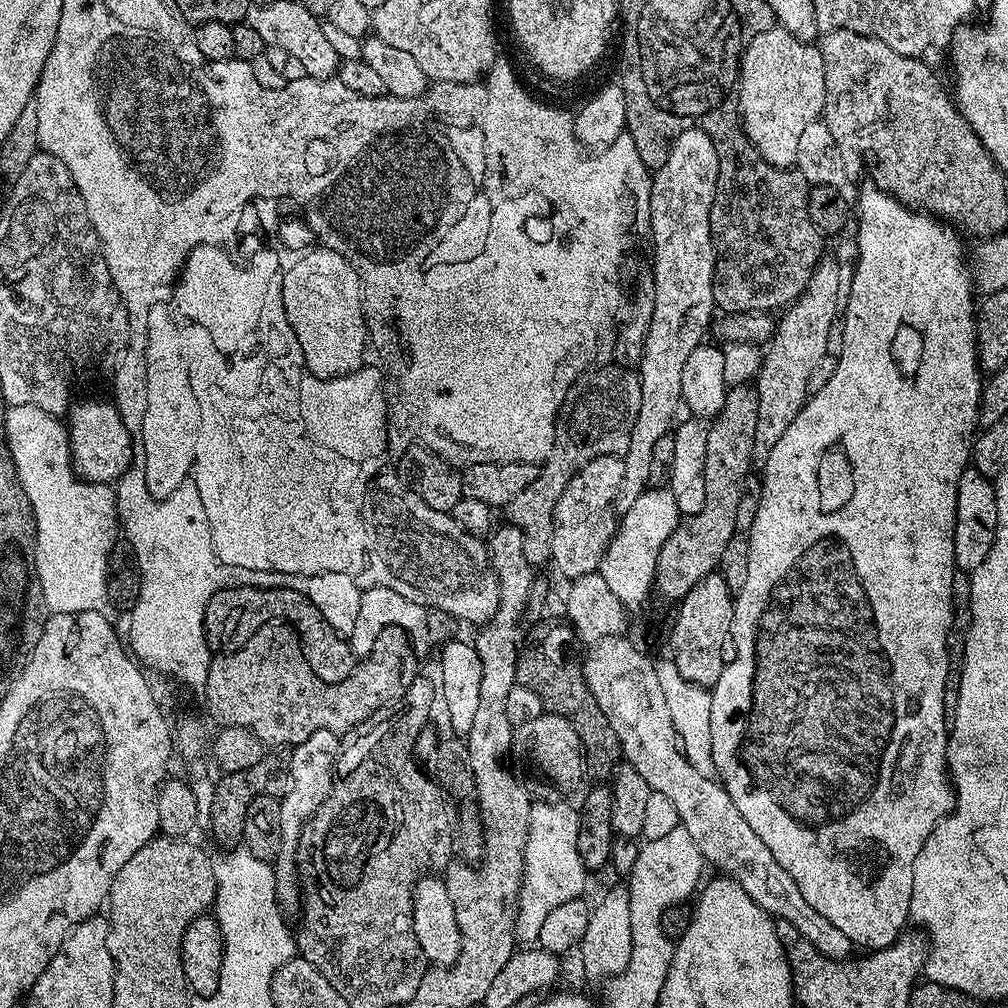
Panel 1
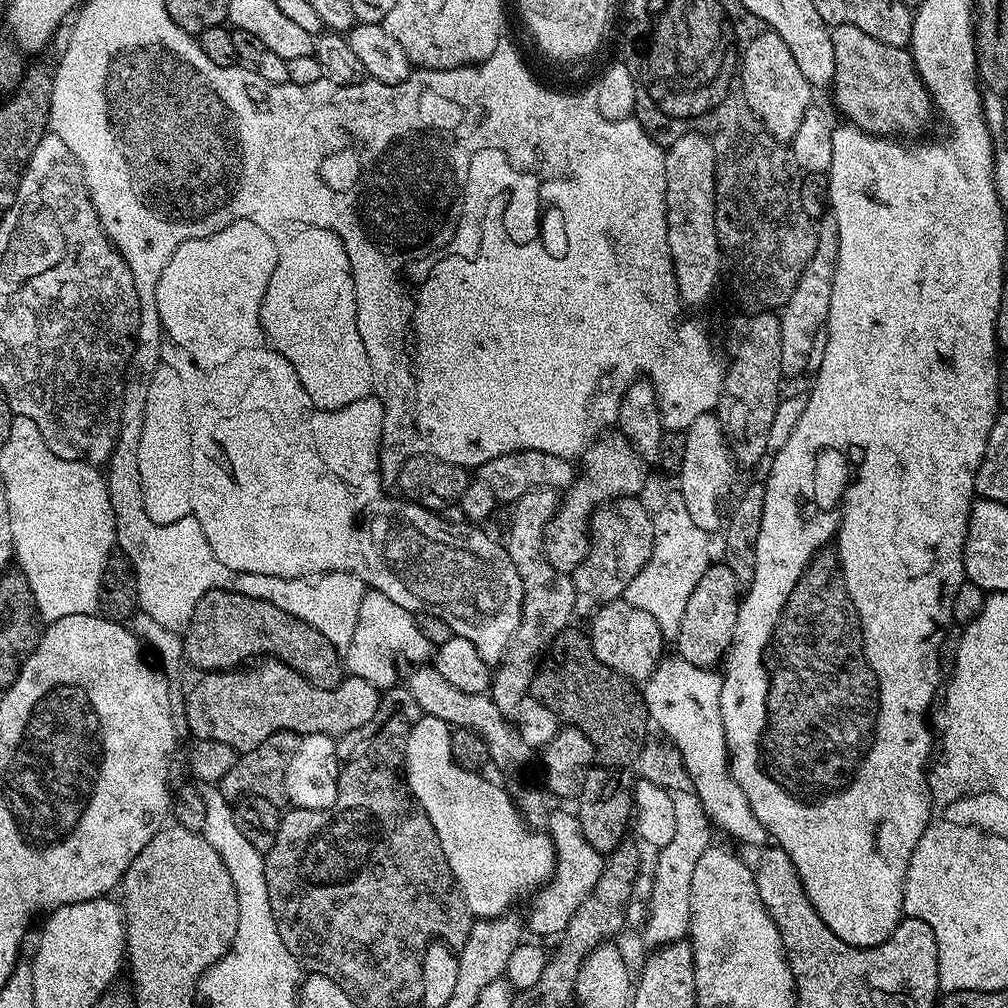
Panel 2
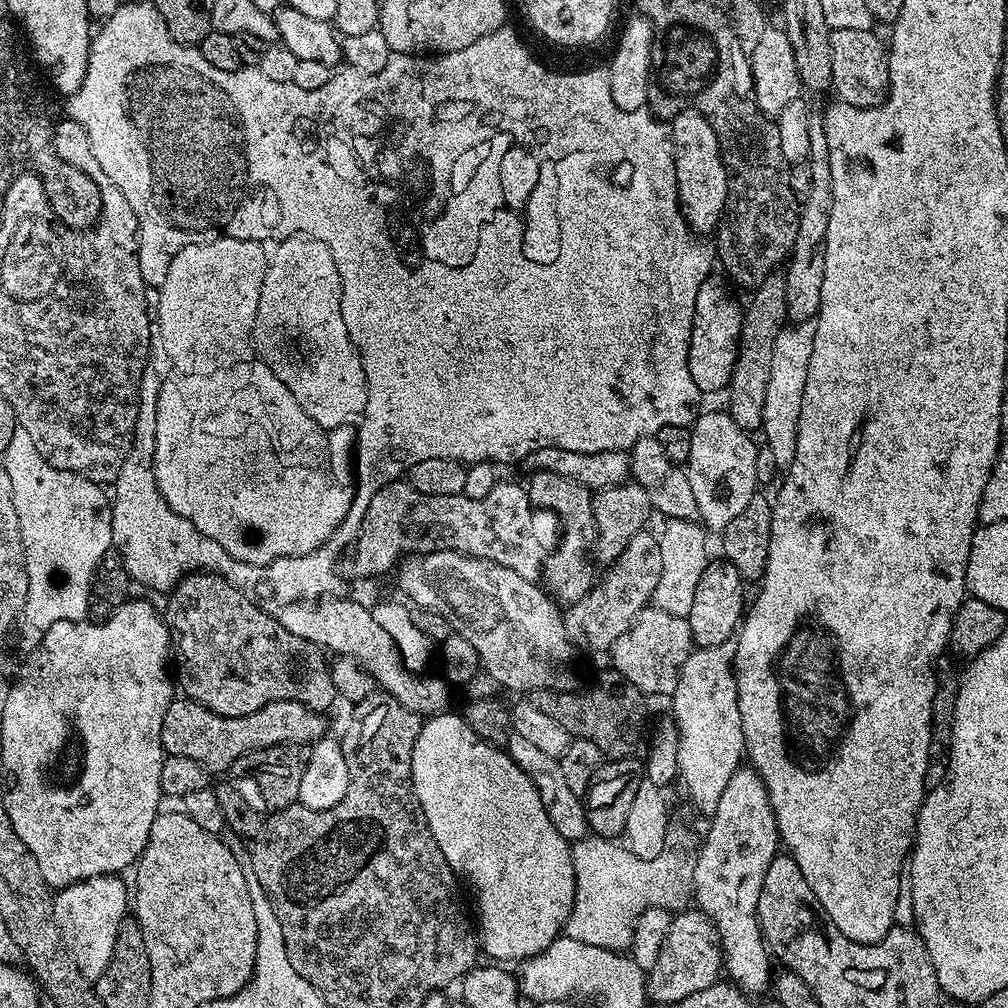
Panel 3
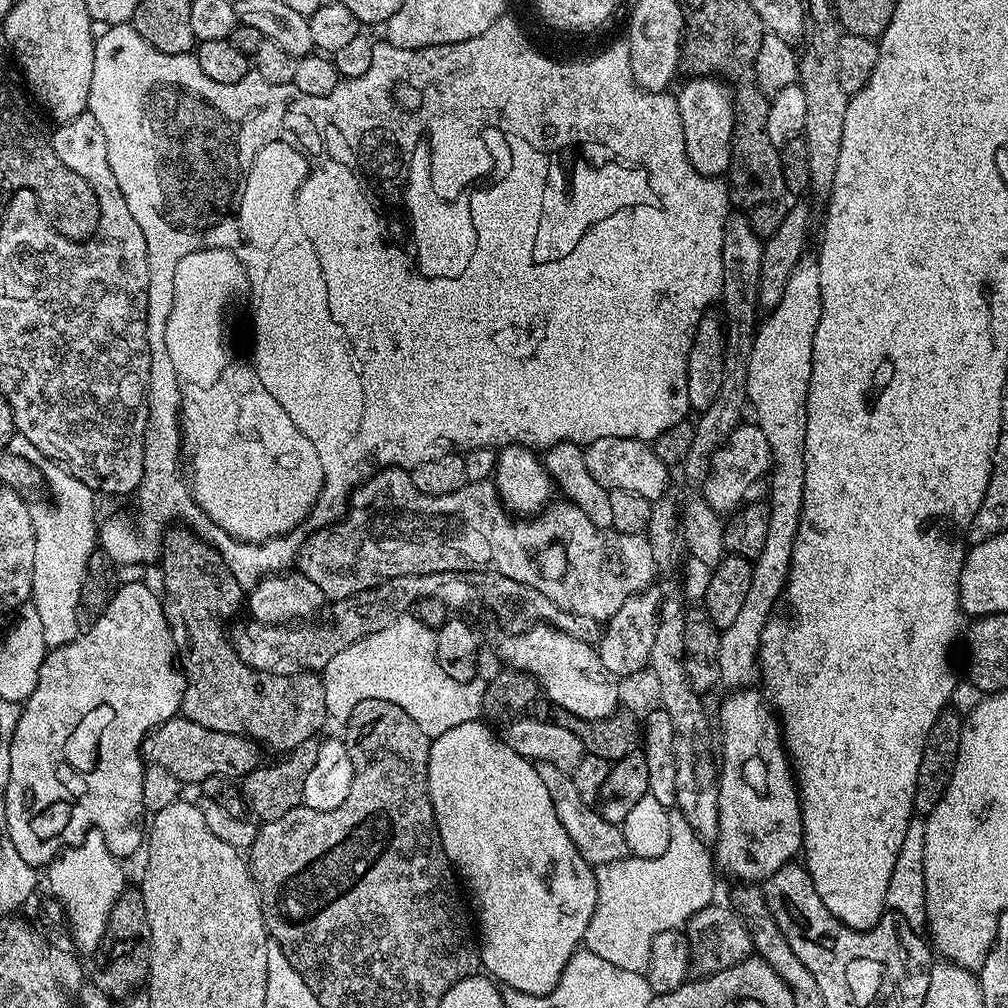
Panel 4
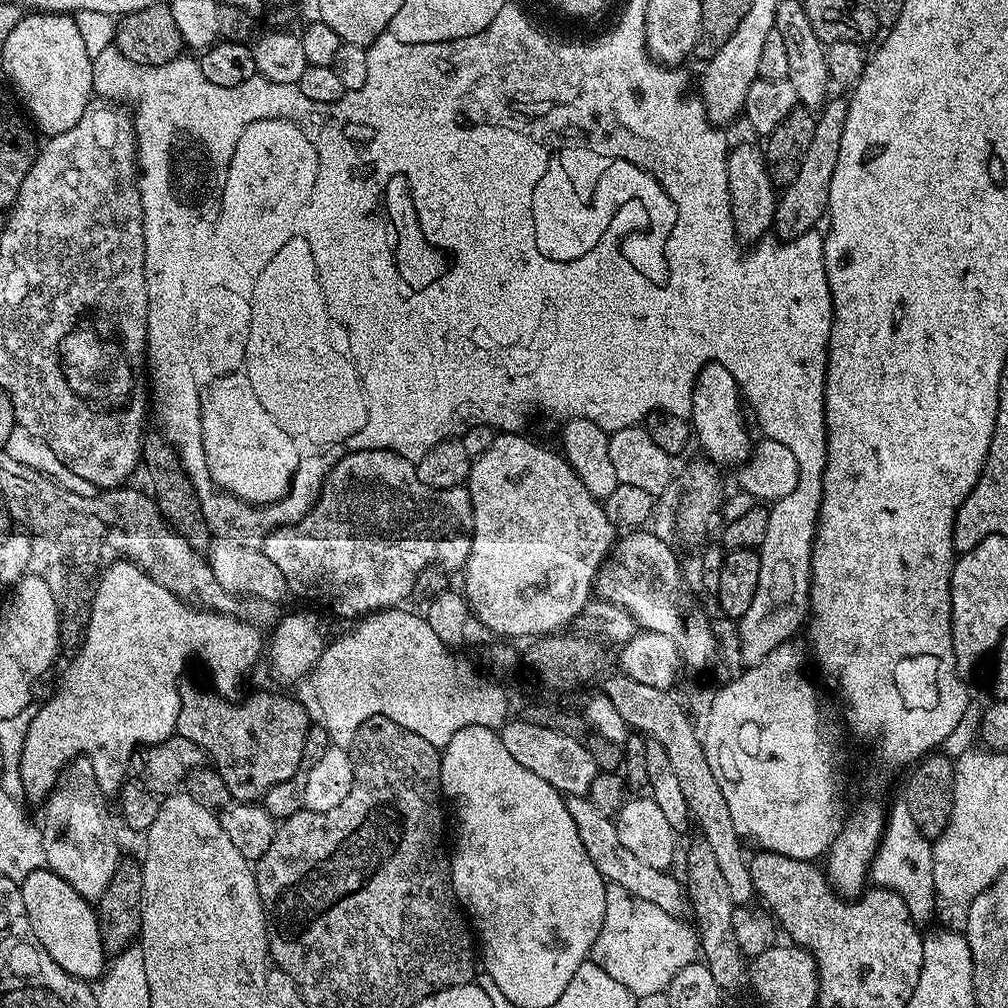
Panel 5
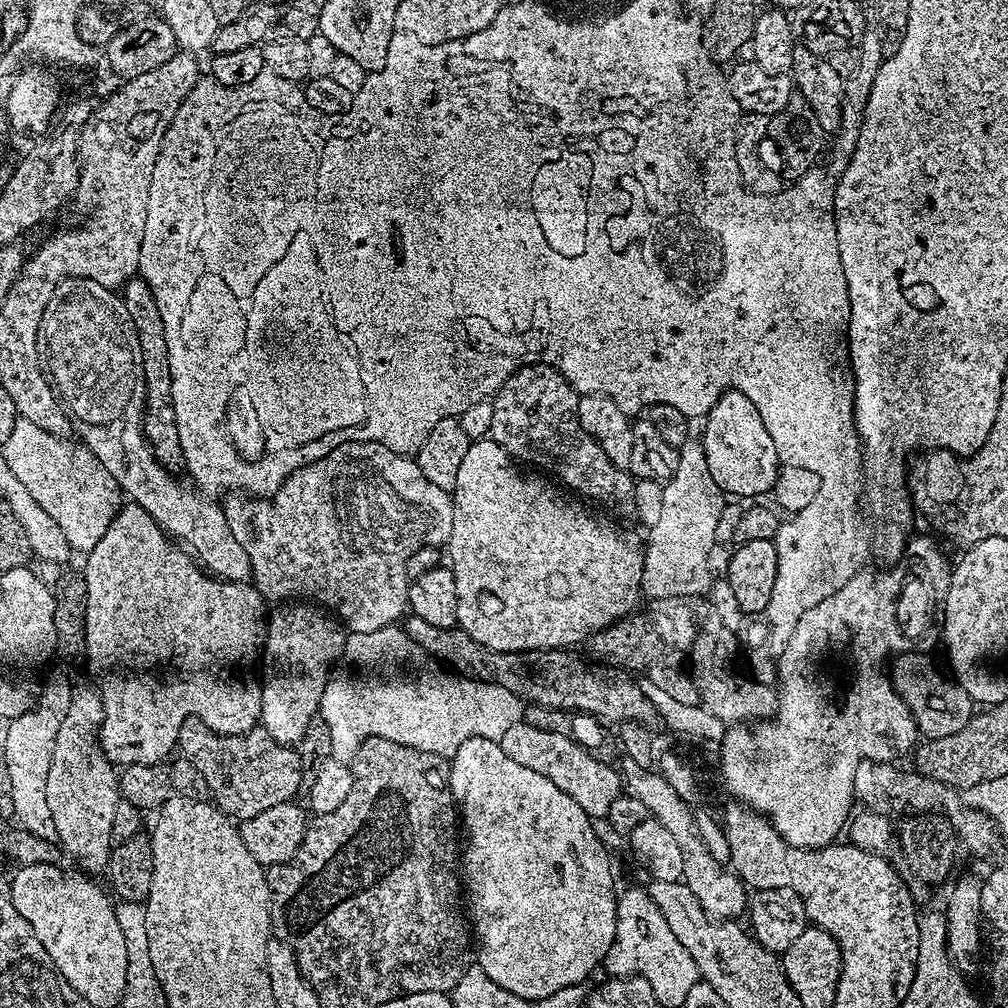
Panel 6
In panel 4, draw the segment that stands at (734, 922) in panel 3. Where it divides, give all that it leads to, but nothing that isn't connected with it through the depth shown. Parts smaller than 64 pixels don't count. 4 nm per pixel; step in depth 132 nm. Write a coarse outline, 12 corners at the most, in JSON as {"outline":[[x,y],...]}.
{"outline":[[763,691],[718,722],[714,864],[763,882],[804,846],[800,790]]}

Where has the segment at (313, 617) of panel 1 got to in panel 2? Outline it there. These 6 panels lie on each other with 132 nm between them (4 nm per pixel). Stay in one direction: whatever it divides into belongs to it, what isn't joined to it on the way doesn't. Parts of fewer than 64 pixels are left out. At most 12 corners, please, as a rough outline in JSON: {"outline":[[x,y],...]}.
{"outline":[[202,594],[183,659],[205,672],[257,658],[316,688],[345,679],[314,626],[246,594]]}

